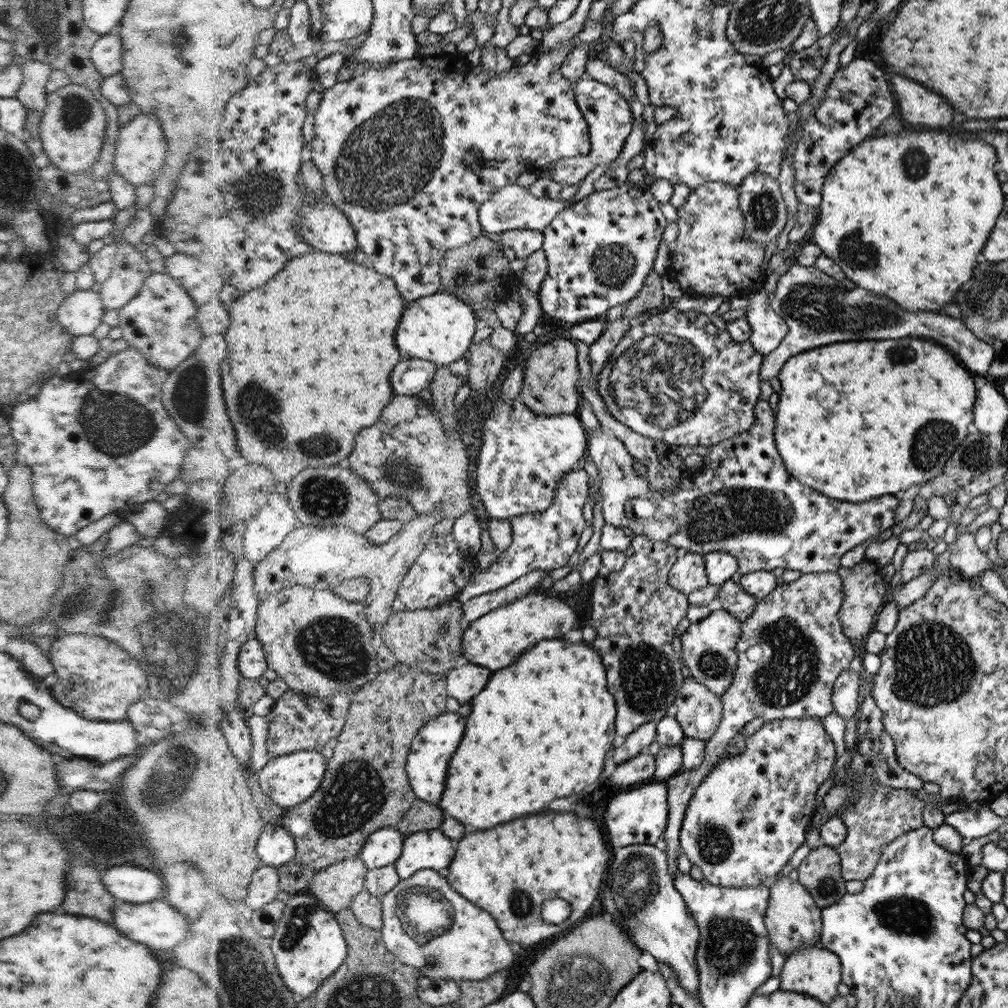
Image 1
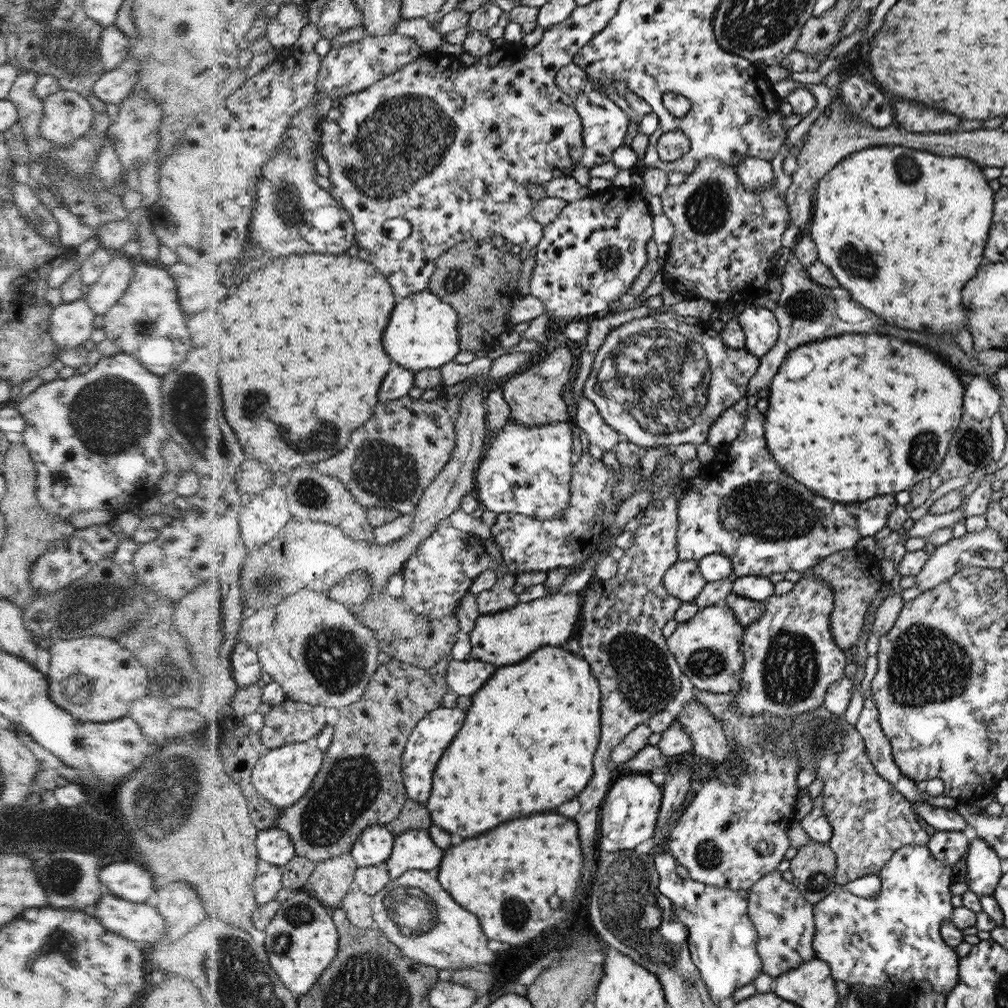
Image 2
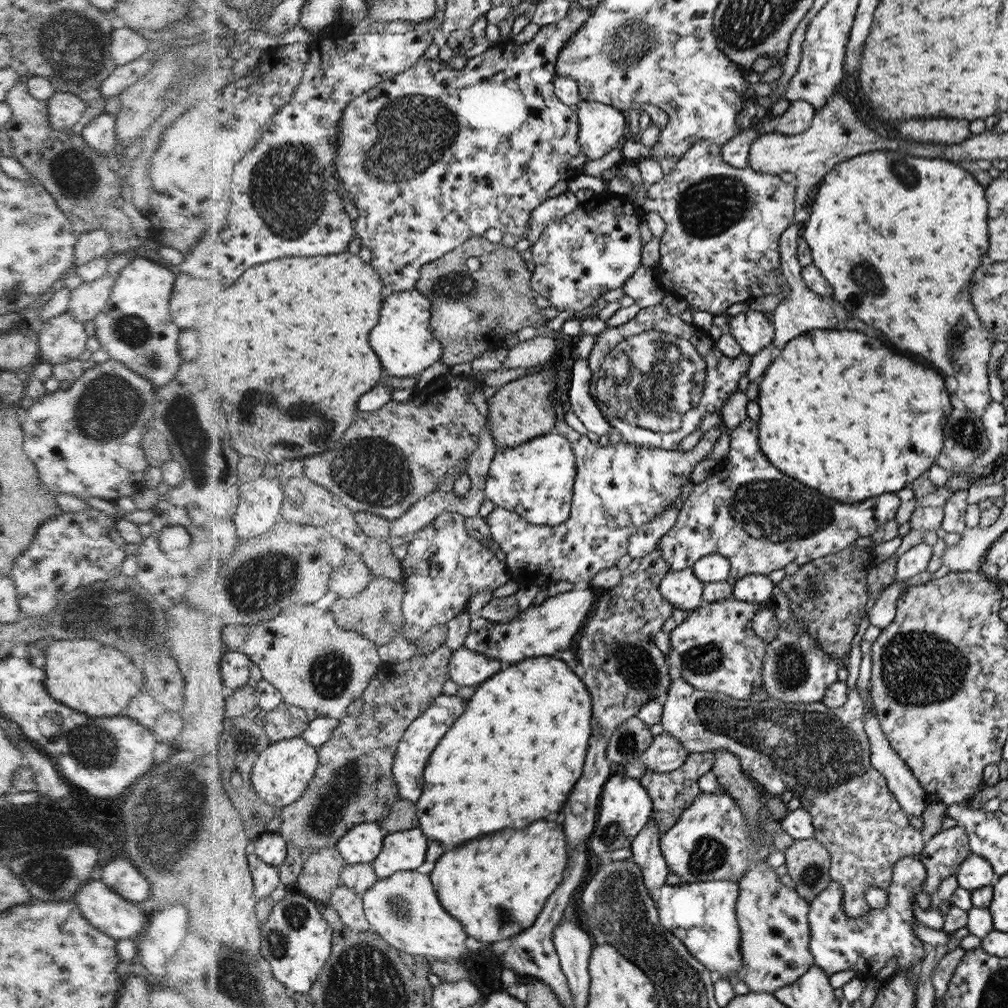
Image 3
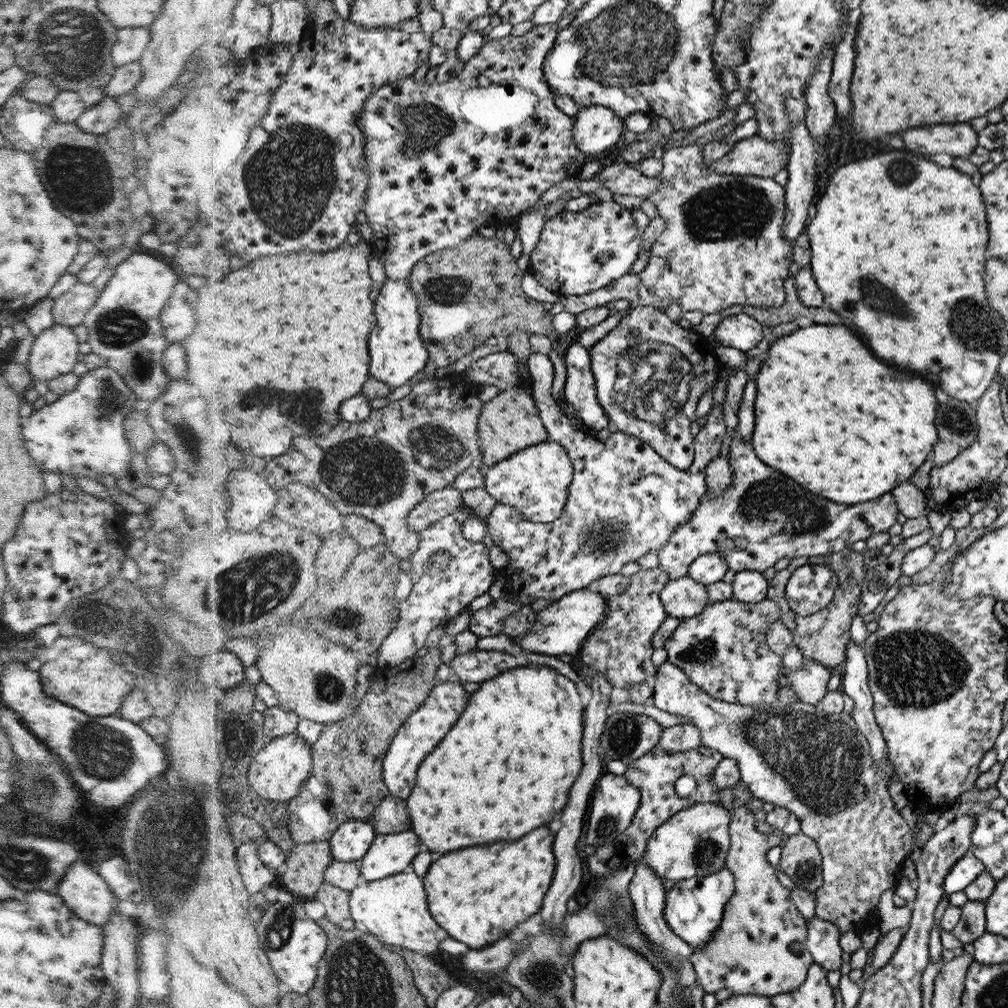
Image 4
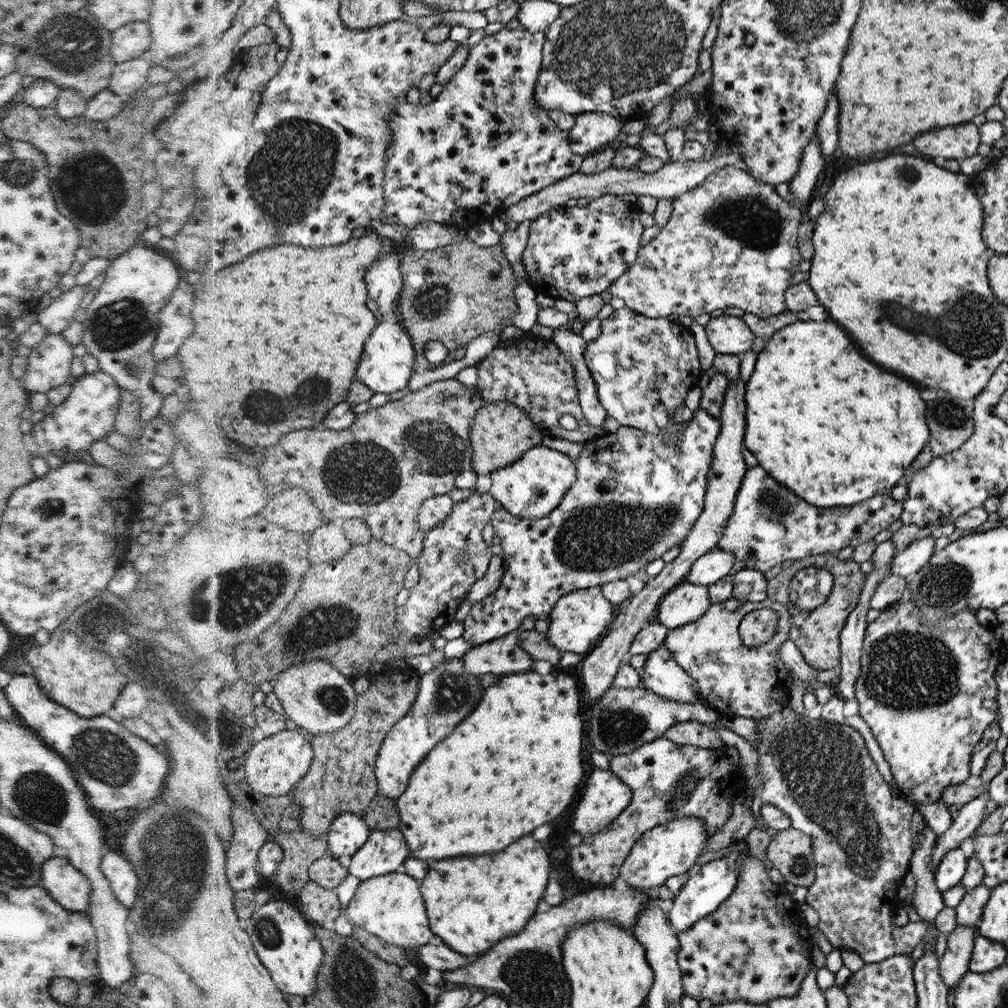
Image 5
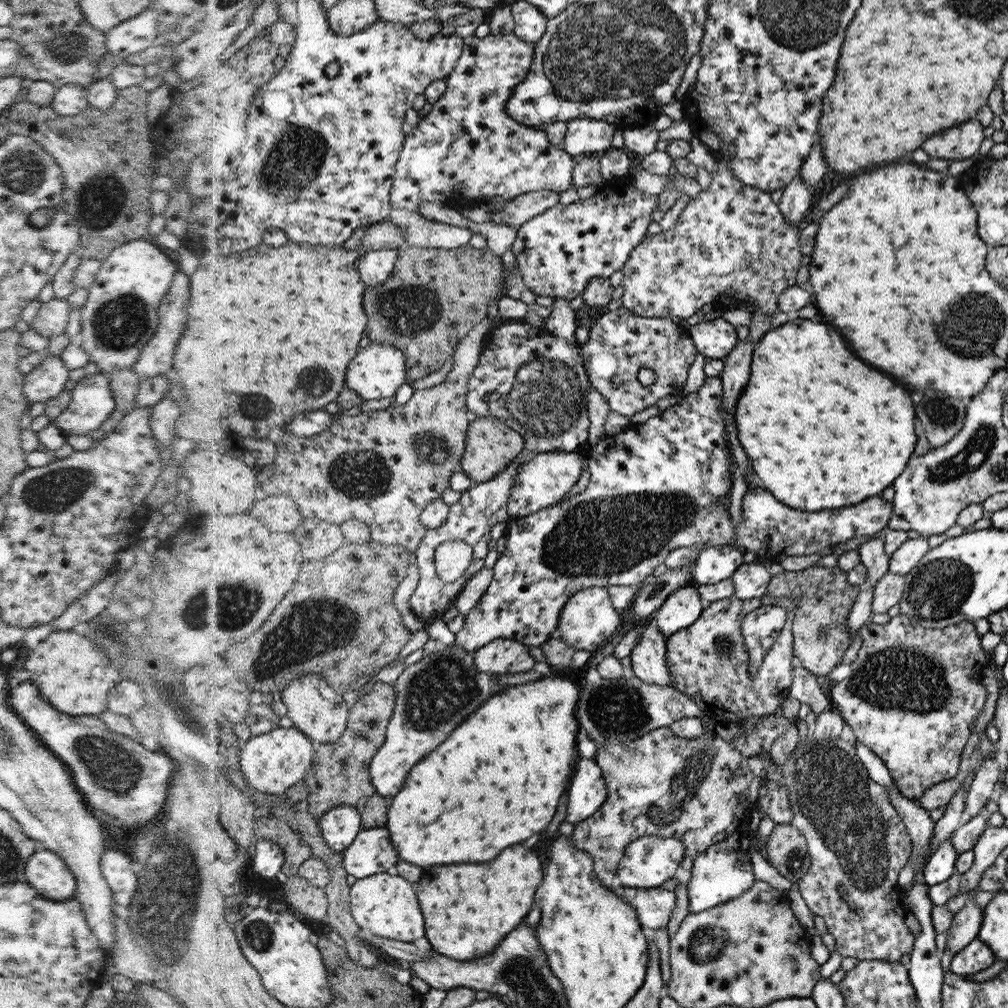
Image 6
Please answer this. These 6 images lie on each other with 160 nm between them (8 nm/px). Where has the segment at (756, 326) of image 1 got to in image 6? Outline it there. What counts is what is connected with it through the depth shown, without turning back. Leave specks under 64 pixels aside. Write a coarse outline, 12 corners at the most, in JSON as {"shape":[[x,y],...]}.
{"shape":[[722,317],[689,328],[696,350],[723,359],[739,341]]}

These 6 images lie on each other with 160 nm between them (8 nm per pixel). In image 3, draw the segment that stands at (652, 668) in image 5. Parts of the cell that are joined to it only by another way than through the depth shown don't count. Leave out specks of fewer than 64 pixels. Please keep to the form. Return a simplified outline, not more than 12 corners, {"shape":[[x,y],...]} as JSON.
{"shape":[[672,679],[661,723],[792,792],[848,917],[922,838],[870,762],[859,689],[832,708]]}

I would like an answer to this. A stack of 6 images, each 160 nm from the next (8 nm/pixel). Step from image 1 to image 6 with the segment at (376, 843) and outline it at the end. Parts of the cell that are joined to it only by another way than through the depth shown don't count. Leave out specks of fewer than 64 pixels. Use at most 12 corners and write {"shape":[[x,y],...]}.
{"shape":[[340,805],[319,820],[345,853],[365,829],[362,809]]}

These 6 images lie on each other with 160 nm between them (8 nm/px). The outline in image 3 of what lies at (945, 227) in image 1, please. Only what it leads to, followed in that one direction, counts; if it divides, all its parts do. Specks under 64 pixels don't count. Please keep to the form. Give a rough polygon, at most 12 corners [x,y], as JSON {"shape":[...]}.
{"shape":[[870,151],[802,236],[833,299],[992,402],[984,188]]}

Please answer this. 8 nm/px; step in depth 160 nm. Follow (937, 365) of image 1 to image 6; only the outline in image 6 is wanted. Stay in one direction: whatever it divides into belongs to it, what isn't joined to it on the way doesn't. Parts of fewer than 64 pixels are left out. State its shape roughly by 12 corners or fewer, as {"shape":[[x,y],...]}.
{"shape":[[814,320],[756,343],[736,406],[762,487],[858,505],[907,468],[914,404]]}

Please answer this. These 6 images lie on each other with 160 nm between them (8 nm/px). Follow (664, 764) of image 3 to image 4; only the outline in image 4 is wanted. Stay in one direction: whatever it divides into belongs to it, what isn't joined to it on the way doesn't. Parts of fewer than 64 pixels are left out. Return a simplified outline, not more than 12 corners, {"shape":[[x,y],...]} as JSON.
{"shape":[[692,723],[665,728],[657,744],[667,753],[702,746]]}

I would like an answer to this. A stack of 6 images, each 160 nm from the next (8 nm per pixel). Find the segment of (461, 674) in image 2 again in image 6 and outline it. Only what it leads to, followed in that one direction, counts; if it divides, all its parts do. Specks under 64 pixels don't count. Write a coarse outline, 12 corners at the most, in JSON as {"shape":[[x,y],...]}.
{"shape":[[504,637],[472,652],[476,669],[525,673],[536,663],[524,643]]}

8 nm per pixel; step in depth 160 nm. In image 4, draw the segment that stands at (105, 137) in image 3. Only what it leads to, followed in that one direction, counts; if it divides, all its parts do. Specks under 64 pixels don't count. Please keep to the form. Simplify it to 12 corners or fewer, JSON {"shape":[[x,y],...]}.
{"shape":[[105,94],[74,124],[89,133],[106,134],[123,114]]}

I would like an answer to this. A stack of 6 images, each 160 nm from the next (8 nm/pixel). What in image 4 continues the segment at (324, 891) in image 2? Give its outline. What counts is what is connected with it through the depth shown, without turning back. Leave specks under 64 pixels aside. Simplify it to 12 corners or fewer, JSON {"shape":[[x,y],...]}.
{"shape":[[331,841],[296,843],[283,887],[317,896],[336,860]]}

